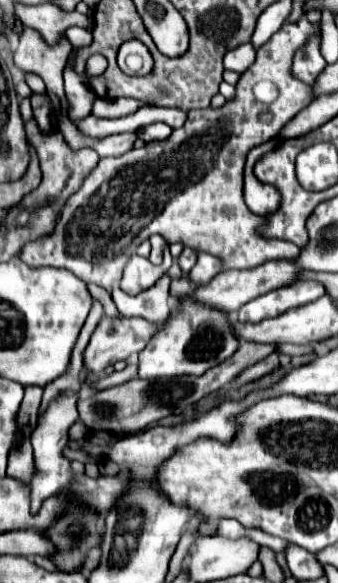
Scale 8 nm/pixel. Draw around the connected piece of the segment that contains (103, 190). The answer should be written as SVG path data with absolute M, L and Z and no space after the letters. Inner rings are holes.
M299 19L295 25L285 23L257 51L255 63L239 77L235 85L235 97L223 107L193 109L189 111L187 123L175 129L169 139L149 141L145 147L131 149L123 157L101 159L99 165L85 179L83 187L65 203L55 231L49 237L43 237L43 243L33 243L31 247L25 247L21 253L21 261L31 267L45 265L61 267L71 273L85 273L85 283L97 283L105 289L111 289L115 281L115 275L111 273L123 271L127 259L133 255L133 243L137 249L145 239L155 233L163 235L169 243L181 241L185 247L203 249L211 255L217 255L227 269L251 269L271 259L293 259L299 247L283 239L263 239L263 235L259 235L259 227L265 223L265 217L253 215L243 201L243 165L245 155L251 151L251 147L257 147L277 137L285 123L311 103L311 87L299 83L291 75L293 53L295 49L303 47L303 43L311 35L313 25L307 19ZM257 81L273 81L279 89L279 97L269 105L257 101L253 95L253 87Z

